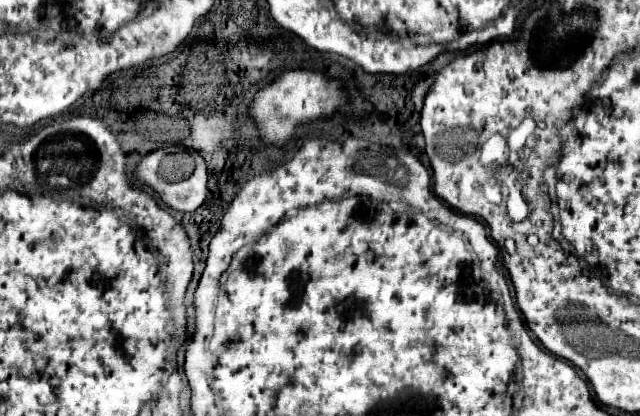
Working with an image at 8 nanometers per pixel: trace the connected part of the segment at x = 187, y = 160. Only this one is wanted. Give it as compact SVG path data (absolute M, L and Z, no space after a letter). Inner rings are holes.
M176 144L164 146L142 156L142 160L136 164L136 178L144 186L152 188L166 206L178 212L194 212L206 200L206 180L208 180L206 164L198 152L194 150L188 152L184 146L176 146Z

